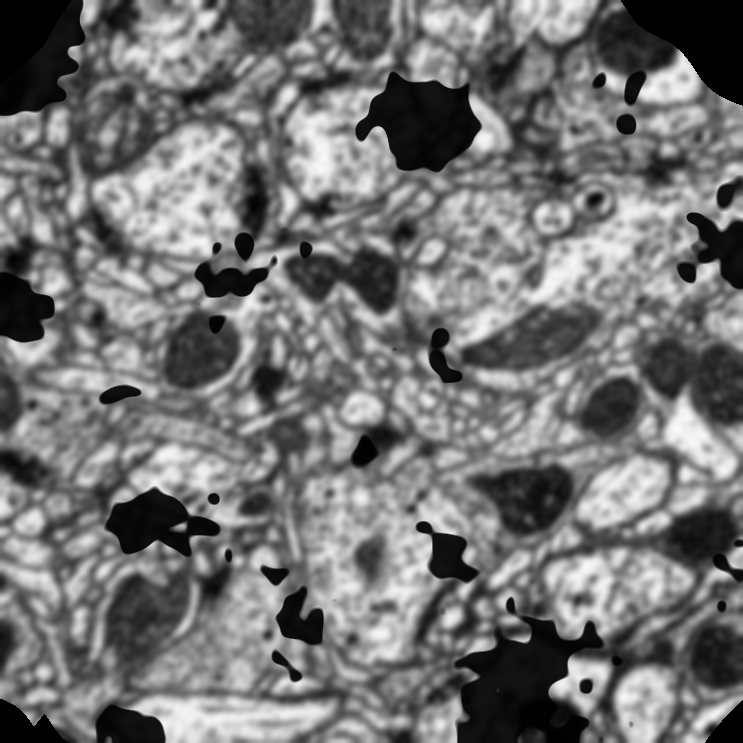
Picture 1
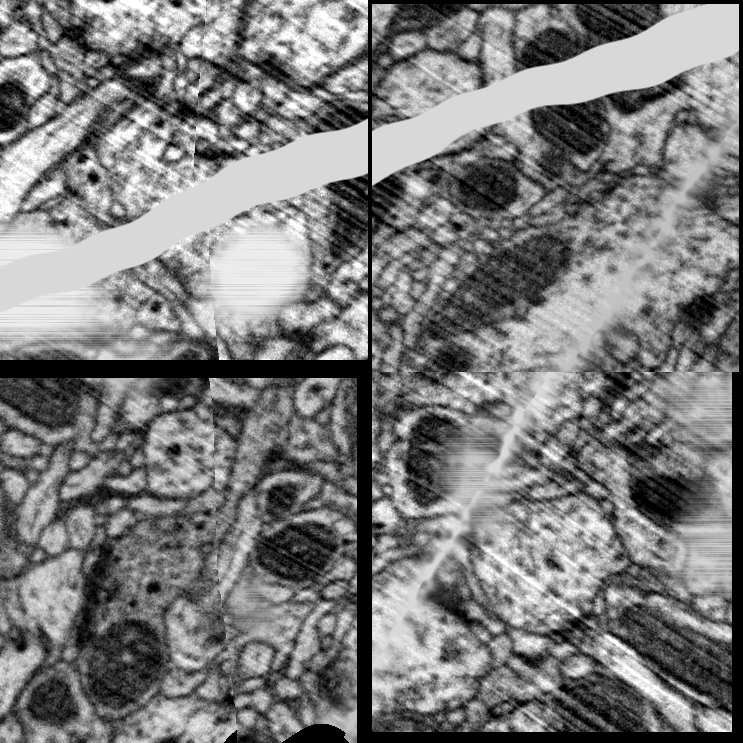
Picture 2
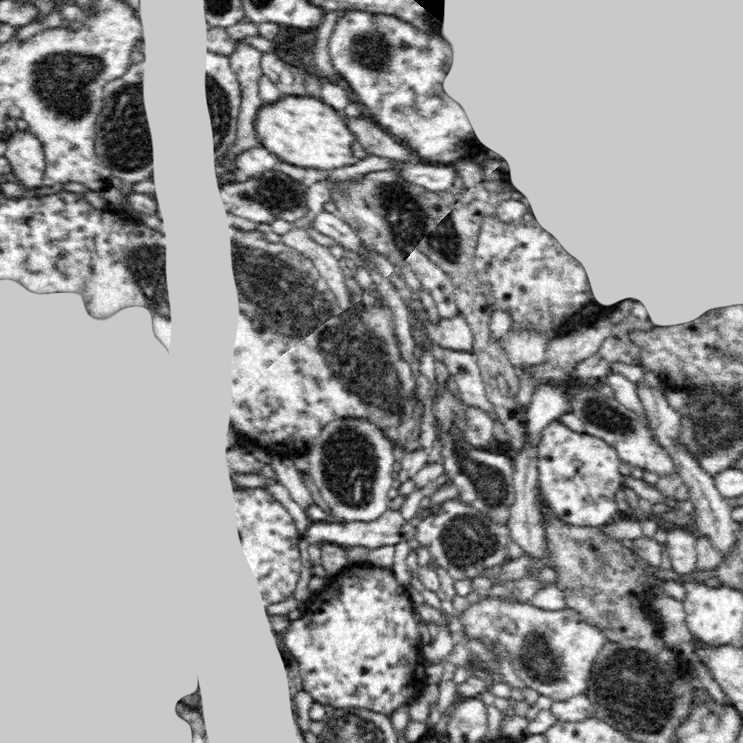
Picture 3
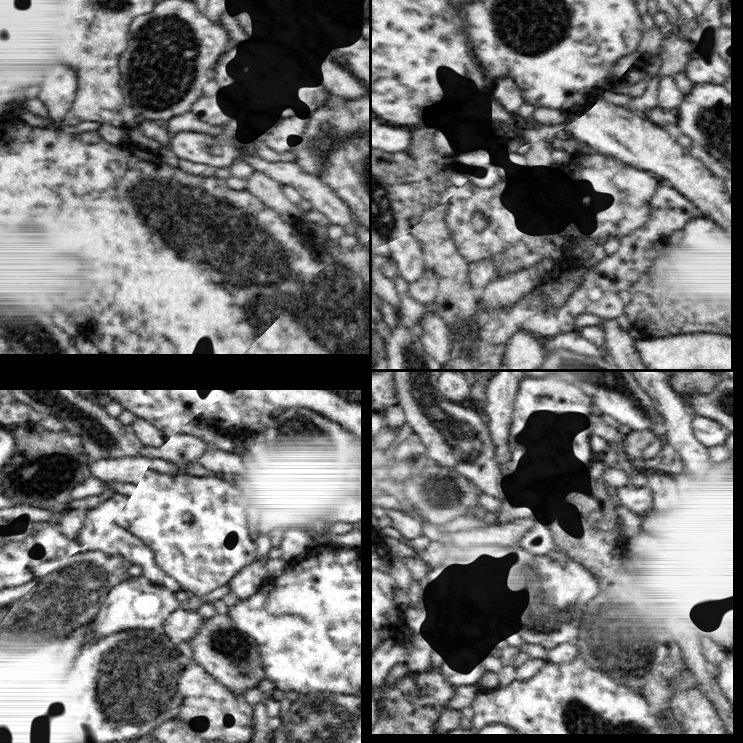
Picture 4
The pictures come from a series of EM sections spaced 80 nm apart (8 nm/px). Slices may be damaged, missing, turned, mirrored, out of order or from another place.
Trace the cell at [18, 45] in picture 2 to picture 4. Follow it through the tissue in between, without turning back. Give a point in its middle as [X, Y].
[713, 70]

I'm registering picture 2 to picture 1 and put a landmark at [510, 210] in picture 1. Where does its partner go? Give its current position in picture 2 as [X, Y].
[554, 391]

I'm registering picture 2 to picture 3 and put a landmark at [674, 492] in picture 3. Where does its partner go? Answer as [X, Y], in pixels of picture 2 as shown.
[88, 457]

